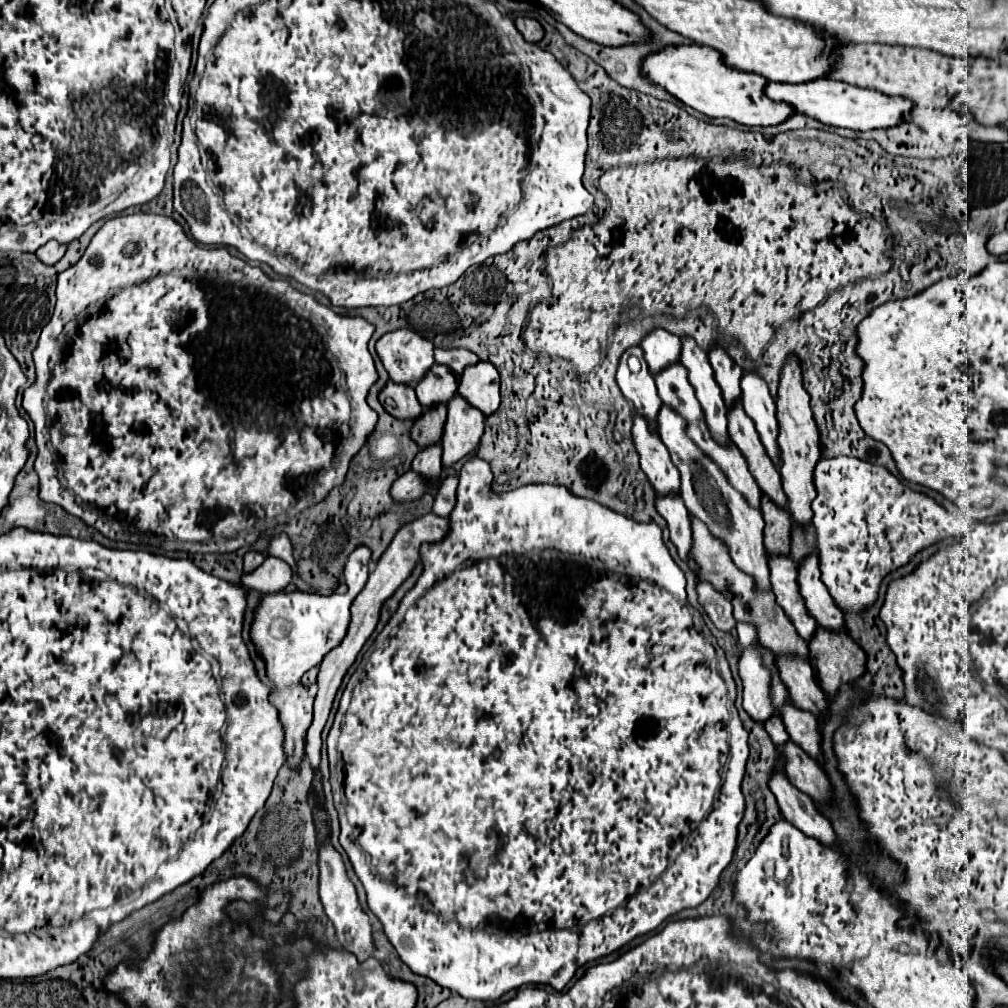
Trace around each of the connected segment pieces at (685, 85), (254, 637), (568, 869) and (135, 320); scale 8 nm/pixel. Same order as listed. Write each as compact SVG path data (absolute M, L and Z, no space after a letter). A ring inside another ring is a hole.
M700 44L668 46L644 58L642 74L708 118L732 118L744 126L776 126L796 114L794 106L786 102L774 102L764 96L764 88L768 84L764 76L754 72L738 72L726 66L722 54L714 52L714 48Z
M366 546L356 548L354 554L350 554L348 564L344 568L344 580L348 586L346 594L332 594L332 596L318 596L318 594L304 594L304 592L276 592L276 594L264 594L260 598L260 604L254 610L254 618L250 624L250 640L256 648L256 654L264 660L266 664L266 676L270 680L270 702L278 708L280 712L280 722L286 728L286 762L296 768L304 760L304 744L306 744L306 730L312 720L312 702L314 698L308 694L308 690L302 686L302 676L318 666L322 658L342 642L348 622L350 622L350 604L358 596L358 592L364 588L366 578L368 578L368 560L370 560L370 550Z
M472 456L472 458L470 458L470 460L466 460L466 462L464 462L464 466L462 466L462 470L460 470L460 484L458 484L458 504L456 504L456 508L454 508L454 512L452 512L452 514L450 514L450 534L448 534L448 536L446 536L446 538L444 538L444 540L442 540L442 542L440 542L440 544L424 544L424 546L422 546L422 564L424 564L424 572L422 572L422 576L420 576L420 578L418 578L418 582L416 582L416 586L414 586L414 588L412 588L412 590L410 590L410 592L408 592L408 594L406 594L406 596L404 596L404 600L402 600L402 602L400 602L400 608L398 608L398 610L396 610L396 614L394 614L394 616L392 616L392 617L391 617L391 618L390 618L390 620L389 620L389 622L388 622L388 623L387 623L387 625L386 625L386 626L385 626L385 628L384 628L384 630L382 630L382 634L380 634L380 636L378 636L378 640L376 640L376 644L374 644L374 650L372 650L372 654L370 654L370 658L368 658L368 662L366 662L366 666L364 666L364 664L361 664L361 665L360 665L360 666L359 666L359 667L358 667L358 669L357 669L357 670L356 670L356 672L355 672L355 673L354 673L354 674L353 674L353 675L352 675L352 677L351 677L351 678L350 678L350 680L349 680L349 682L348 682L348 684L347 684L347 686L346 686L346 688L345 688L345 689L344 689L344 691L343 691L343 694L342 694L342 697L341 697L341 700L340 700L340 703L339 703L339 708L338 708L338 711L337 711L337 713L336 713L336 716L335 716L335 719L334 719L334 722L333 722L333 725L332 725L332 727L331 727L331 729L330 729L330 731L329 731L329 734L328 734L328 736L327 736L327 739L326 739L326 745L327 745L327 752L328 752L328 758L330 758L330 782L332 782L332 788L340 788L340 792L342 792L342 794L340 794L340 796L338 796L338 804L336 804L336 808L338 808L338 812L340 812L340 826L342 826L342 834L340 834L340 844L342 844L342 848L344 848L344 850L346 850L346 854L348 854L348 858L350 858L350 862L352 862L352 868L354 868L354 872L356 872L356 876L358 876L358 880L360 880L360 882L362 882L362 884L364 884L364 888L366 888L366 896L368 896L368 906L370 906L370 910L372 910L372 912L374 912L374 914L376 914L376 916L378 916L378 918L380 918L380 922L382 922L382 926L384 926L384 934L386 934L386 936L388 936L388 940L390 940L390 942L392 942L392 946L394 946L394 948L396 948L396 952L398 952L398 956L400 956L400 960L402 960L402 962L404 962L404 964L408 964L408 968L410 968L410 970L412 970L412 972L414 972L414 974L420 974L420 976L426 976L426 978L430 978L430 980L434 980L434 982L436 982L436 984L438 984L438 986L442 986L442 988L448 988L448 990L452 990L452 992L456 992L456 994L460 994L460 996L462 996L462 998L466 998L466 1000L484 1000L484 1002L494 1002L494 1000L498 1000L498 998L500 998L500 996L502 996L502 994L506 994L506 992L510 992L510 990L514 990L514 988L520 988L520 986L524 986L524 984L548 984L548 986L552 986L552 988L554 988L554 990L562 990L562 988L564 988L564 986L566 986L566 984L568 984L568 982L570 982L570 980L572 980L572 978L574 978L574 974L576 974L576 970L578 970L578 968L580 968L580 966L584 966L584 964L586 964L586 962L590 962L590 960L596 960L596 958L602 958L602 956L608 956L608 954L612 954L612 952L616 952L616 950L620 950L620 948L622 948L622 946L626 946L626 944L628 944L628 942L630 942L630 940L634 940L634 938L636 938L636 936L642 936L642 934L646 934L646 932L652 932L652 930L656 930L656 928L658 928L658 926L660 926L660 924L662 924L662 922L664 922L664 920L666 920L666 918L670 918L670 916L674 916L674 914L678 914L678 912L682 912L682 910L686 910L686 908L696 908L696 906L698 906L698 904L702 904L702 902L704 902L704 900L706 900L706 898L708 898L708 896L710 896L710 892L712 892L712 890L714 890L714 888L716 888L716 886L718 886L718 880L720 880L720 874L722 874L722 870L724 870L724 868L726 868L726 866L728 866L728 864L730 864L730 860L732 860L732 856L734 856L734 848L736 848L736 834L738 834L738 824L740 824L740 820L742 820L742 814L744 814L744 796L742 796L742 790L740 790L740 782L742 782L742 776L744 776L744 766L746 766L746 760L748 760L748 732L746 732L746 730L744 730L744 726L742 726L742 722L740 722L740 716L738 716L738 710L736 710L736 706L734 706L734 703L735 703L735 700L736 700L736 693L737 693L737 688L736 688L736 683L735 683L735 681L734 681L734 678L733 678L733 676L732 676L732 673L731 673L731 670L730 670L730 667L729 667L729 666L728 666L728 662L726 662L726 660L720 660L720 666L718 666L718 660L716 660L716 652L714 652L714 646L712 646L712 636L710 636L710 630L708 630L708 626L706 626L706 624L704 624L704 620L702 620L702 616L700 616L700 612L698 612L698 610L694 610L694 608L692 608L692 614L690 614L690 608L688 608L688 602L686 602L686 578L684 578L684 572L682 572L682 570L680 570L680 568L678 568L678 566L676 566L676 562L674 562L674 560L672 560L672 556L670 556L670 552L668 552L668 548L666 548L666 546L664 546L664 542L662 542L662 530L660 530L660 528L658 528L658 526L656 526L656 524L654 524L654 522L650 522L650 524L638 524L638 522L634 522L634 520L630 520L630 518L626 518L626 516L622 516L622 514L618 514L618 512L614 512L614 510L610 510L610 508L606 508L606 506L602 506L602 504L598 504L598 502L594 502L594 500L586 500L586 498L578 498L578 496L572 496L572 494L570 494L570 492L568 492L568 490L566 490L566 488L564 488L564 486L556 486L556 484L528 484L528 486L520 486L520 488L516 488L516 490L512 490L512 492L504 492L504 494L496 494L496 492L492 492L492 488L490 488L490 484L492 484L492 472L490 472L490 466L488 466L488 462L486 462L486 460L482 460L482 458L478 458L478 456ZM592 560L600 560L600 562L604 562L604 564L606 564L606 566L608 566L608 568L610 568L610 570L614 570L614 572L618 572L618 574L624 574L624 576L626 576L626 580L610 580L610 574L612 574L612 572L610 572L610 570L606 570L606 566L604 566L604 564L600 564L600 562L592 562ZM590 588L594 588L594 592L602 592L602 594L600 594L600 598L582 598L582 596L586 596L586 592L590 592ZM728 699L729 699L729 701L731 701L731 703L732 703L732 705L731 705L731 707L730 707L730 712L728 712L728 706L726 706L726 704L728 704ZM726 724L728 724L728 728L730 728L730 760L728 760L728 732L726 732ZM726 760L728 760L728 766L726 766L726 780L724 780L724 784L722 784L722 788L720 788L720 782L722 782L722 770L724 770L724 764L726 764Z
M138 212L138 214L126 214L126 216L116 216L116 218L106 220L104 226L102 226L102 228L96 232L96 236L92 238L88 250L86 250L84 256L80 258L80 262L78 262L76 266L70 266L68 270L64 270L64 272L58 276L56 298L58 298L58 300L56 300L56 310L54 310L54 314L52 314L52 320L50 320L48 326L42 330L40 342L38 342L38 346L36 346L36 350L34 350L34 362L36 362L36 374L38 374L38 376L36 376L36 384L24 392L24 402L22 402L22 408L26 410L26 414L30 416L30 420L34 422L34 428L36 428L38 458L36 458L34 468L36 468L36 474L38 474L38 478L40 478L40 498L42 498L44 502L54 502L54 504L62 506L66 512L70 512L70 514L74 514L76 518L84 520L88 526L100 530L104 536L108 536L108 538L112 538L112 540L122 540L122 542L132 542L132 544L144 544L144 546L150 544L150 546L160 546L160 548L170 548L170 546L172 546L172 550L182 546L182 548L190 548L190 550L194 550L194 552L218 552L218 554L236 552L238 548L250 546L252 542L256 542L258 536L260 536L260 532L272 530L276 524L288 522L292 516L296 516L298 512L302 512L306 506L324 500L324 496L326 496L332 488L340 486L340 484L344 482L344 476L346 476L346 472L348 472L348 464L350 464L352 456L362 448L366 436L374 430L376 412L366 404L368 388L370 388L370 386L376 382L376 378L378 378L376 368L374 368L374 360L372 360L372 356L370 356L370 352L368 352L368 340L370 340L372 334L374 334L374 326L372 326L370 322L362 320L362 318L352 318L352 316L338 316L338 314L334 314L330 308L318 304L318 302L314 300L314 296L294 290L286 280L270 280L258 266L250 266L250 264L246 264L244 260L240 260L240 258L236 258L236 256L230 256L228 250L224 250L224 248L204 248L204 246L198 246L194 240L190 240L190 238L184 234L182 226L176 224L176 222L174 222L172 218L168 218L168 216ZM212 268L214 268L214 274L218 274L218 278L220 278L220 274L236 274L238 270L248 270L248 272L254 270L254 278L250 278L250 282L246 282L246 284L244 284L244 278L242 278L242 282L238 282L238 286L236 286L234 280L226 280L226 278L222 276L222 282L218 282L220 288L224 286L224 288L222 288L222 294L220 294L220 296L218 296L218 294L208 296L208 292L204 292L204 290L208 290L208 282L204 282L204 280L208 280L208 274L212 274ZM236 288L238 288L238 322L230 322L230 318L228 318L228 322L226 322L226 318L220 318L222 314L214 314L214 312L212 312L212 308L216 308L212 302L214 302L216 298L222 298L222 306L224 306L224 304L228 304L228 306L234 304ZM348 422L350 422L350 456L342 456L342 450L344 450L344 448L342 448L342 442L344 442L346 436L348 436Z

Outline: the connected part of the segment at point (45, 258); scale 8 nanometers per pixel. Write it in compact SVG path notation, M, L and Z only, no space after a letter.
M50 240L48 244L44 244L42 248L38 248L36 256L44 262L44 264L56 264L66 252L66 244L62 242L56 242L56 240Z

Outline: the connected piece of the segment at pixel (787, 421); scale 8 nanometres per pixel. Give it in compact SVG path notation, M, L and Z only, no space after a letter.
M790 354L786 358L786 364L782 366L776 408L778 408L776 416L778 416L778 424L780 424L778 446L780 446L780 456L782 456L780 474L782 474L784 492L788 496L788 510L796 522L810 522L812 520L810 504L816 496L812 472L814 472L816 462L820 460L820 432L818 432L812 408L810 408L810 394L802 386L800 362L794 354Z

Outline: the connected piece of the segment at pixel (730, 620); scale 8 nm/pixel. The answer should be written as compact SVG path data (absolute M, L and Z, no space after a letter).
M708 582L698 584L698 602L704 606L704 610L708 612L710 620L718 630L730 632L736 626L730 600L726 600L720 592L716 592Z

